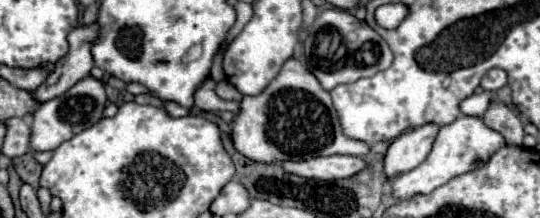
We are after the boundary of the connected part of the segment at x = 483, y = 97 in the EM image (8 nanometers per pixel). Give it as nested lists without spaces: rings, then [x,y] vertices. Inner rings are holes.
[[[482,92],[482,94],[472,94],[468,96],[464,102],[460,102],[460,112],[466,116],[482,116],[490,104],[490,100],[494,100],[496,94],[494,92]]]

